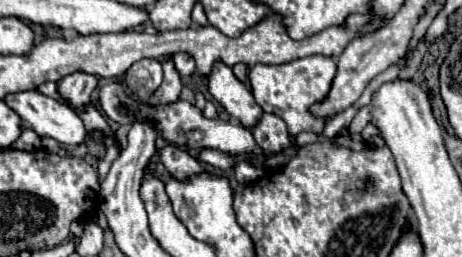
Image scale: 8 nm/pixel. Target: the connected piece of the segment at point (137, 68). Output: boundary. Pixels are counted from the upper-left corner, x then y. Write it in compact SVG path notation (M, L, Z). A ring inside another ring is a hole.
M141 59L135 65L131 65L131 69L125 73L125 85L141 99L147 101L155 89L161 85L163 81L163 69L159 61L151 61L151 59Z

